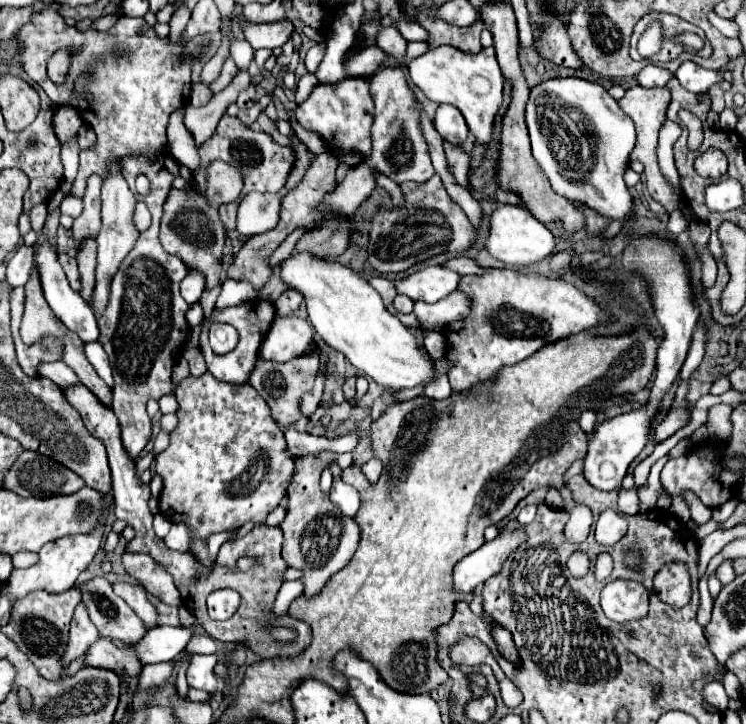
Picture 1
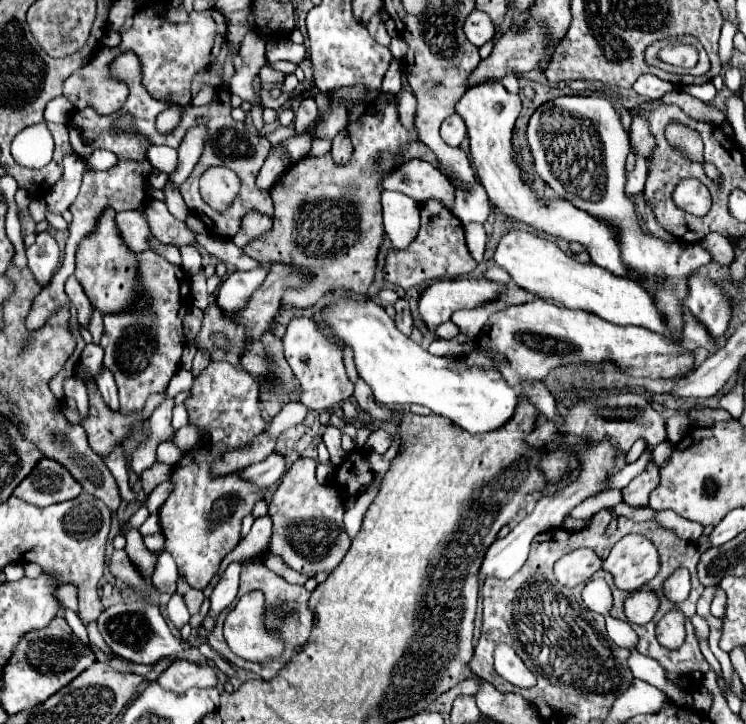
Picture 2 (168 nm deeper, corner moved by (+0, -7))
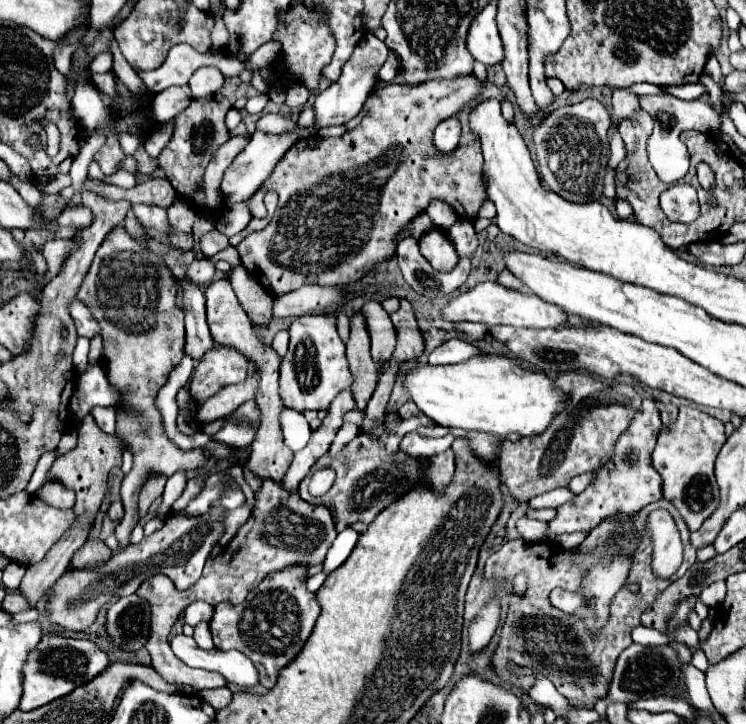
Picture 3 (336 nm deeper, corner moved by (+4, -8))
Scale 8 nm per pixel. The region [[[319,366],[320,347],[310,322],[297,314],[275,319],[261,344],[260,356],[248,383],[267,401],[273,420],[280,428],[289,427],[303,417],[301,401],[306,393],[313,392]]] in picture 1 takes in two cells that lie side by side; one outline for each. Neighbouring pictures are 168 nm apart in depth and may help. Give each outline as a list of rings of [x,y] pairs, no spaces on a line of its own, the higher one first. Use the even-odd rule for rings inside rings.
[[[297,314],[288,317],[279,317],[274,320],[269,328],[269,332],[265,336],[263,344],[261,344],[260,357],[266,361],[288,362],[301,356],[306,352],[310,342],[316,339],[314,327],[306,318],[302,318]]]
[[[316,339],[310,342],[306,352],[288,362],[274,362],[263,360],[259,356],[255,369],[249,376],[249,381],[257,393],[267,401],[273,420],[280,428],[289,427],[303,417],[301,401],[306,393],[313,392],[320,366],[320,347]]]

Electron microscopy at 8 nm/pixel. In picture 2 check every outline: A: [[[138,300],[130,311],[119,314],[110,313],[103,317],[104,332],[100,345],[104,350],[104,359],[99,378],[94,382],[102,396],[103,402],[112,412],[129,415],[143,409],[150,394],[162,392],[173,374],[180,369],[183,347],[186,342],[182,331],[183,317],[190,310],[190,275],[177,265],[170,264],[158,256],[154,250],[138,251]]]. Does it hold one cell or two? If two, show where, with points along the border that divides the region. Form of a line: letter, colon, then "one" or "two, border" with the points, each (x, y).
A: two, border (103, 367), (113, 376), (113, 382), (117, 388), (119, 410)

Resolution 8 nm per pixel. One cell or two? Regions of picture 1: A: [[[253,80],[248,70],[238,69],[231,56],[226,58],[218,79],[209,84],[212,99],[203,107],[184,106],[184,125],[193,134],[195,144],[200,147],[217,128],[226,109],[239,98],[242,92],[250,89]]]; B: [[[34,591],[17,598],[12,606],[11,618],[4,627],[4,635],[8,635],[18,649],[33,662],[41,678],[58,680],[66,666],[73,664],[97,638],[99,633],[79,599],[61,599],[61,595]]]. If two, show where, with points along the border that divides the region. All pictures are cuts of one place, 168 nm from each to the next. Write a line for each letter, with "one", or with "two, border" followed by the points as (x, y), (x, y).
A: two, border (240, 69), (226, 86), (214, 94)
B: two, border (79, 605), (73, 610), (66, 645), (58, 659), (65, 666)

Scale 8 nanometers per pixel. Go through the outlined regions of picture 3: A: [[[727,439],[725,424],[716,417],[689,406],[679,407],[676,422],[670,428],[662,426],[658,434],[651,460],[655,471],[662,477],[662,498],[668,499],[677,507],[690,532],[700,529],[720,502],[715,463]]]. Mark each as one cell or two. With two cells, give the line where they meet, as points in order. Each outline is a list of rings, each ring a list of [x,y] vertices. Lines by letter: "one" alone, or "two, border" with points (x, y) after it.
A: one

